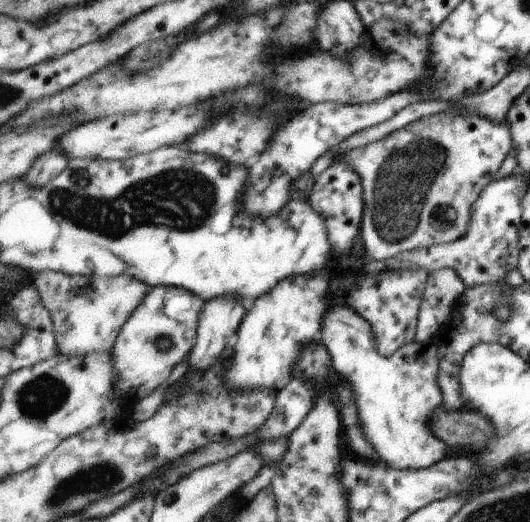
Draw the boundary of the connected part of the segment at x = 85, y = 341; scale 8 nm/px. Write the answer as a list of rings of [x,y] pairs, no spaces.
[[[56,271],[39,272],[36,288],[51,312],[60,350],[68,354],[74,352],[76,356],[112,350],[124,324],[150,290],[150,286],[126,274],[116,278],[82,278]]]

